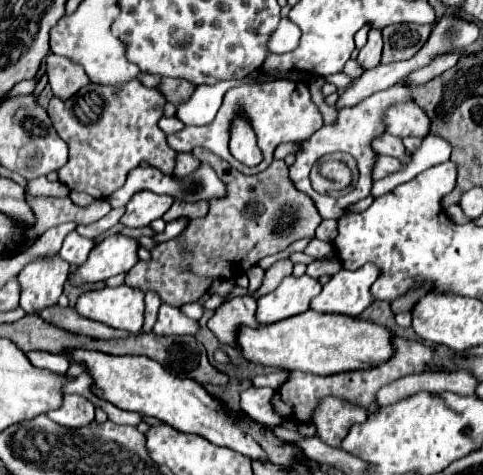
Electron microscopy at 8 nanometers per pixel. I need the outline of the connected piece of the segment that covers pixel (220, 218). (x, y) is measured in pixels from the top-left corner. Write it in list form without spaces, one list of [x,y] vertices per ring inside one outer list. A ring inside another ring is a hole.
[[[198,147],[192,151],[194,157],[206,161],[214,167],[218,177],[226,183],[228,195],[222,201],[210,203],[210,213],[204,219],[194,219],[186,229],[162,245],[152,247],[150,261],[138,261],[128,273],[124,283],[140,291],[154,289],[160,299],[172,307],[182,307],[184,303],[198,301],[208,293],[212,281],[216,279],[236,279],[254,267],[262,257],[286,249],[290,243],[302,237],[314,237],[316,227],[322,217],[306,193],[298,191],[288,177],[288,165],[284,161],[272,161],[272,165],[252,177],[246,177],[232,169],[222,157]],[[290,215],[292,227],[282,231],[282,217]],[[186,269],[196,269],[198,279],[210,281],[186,281]]]

